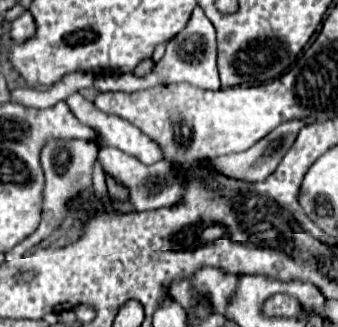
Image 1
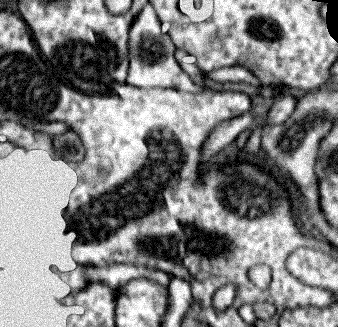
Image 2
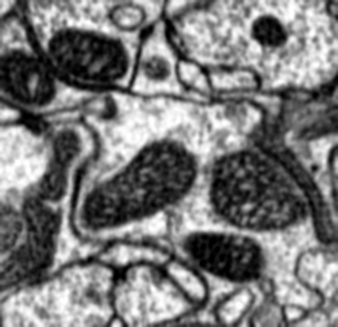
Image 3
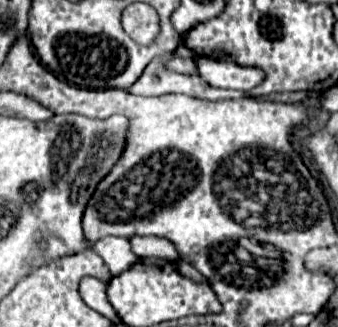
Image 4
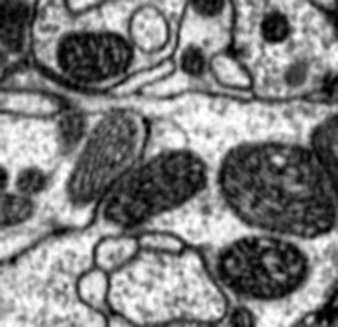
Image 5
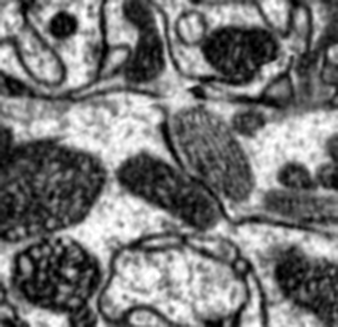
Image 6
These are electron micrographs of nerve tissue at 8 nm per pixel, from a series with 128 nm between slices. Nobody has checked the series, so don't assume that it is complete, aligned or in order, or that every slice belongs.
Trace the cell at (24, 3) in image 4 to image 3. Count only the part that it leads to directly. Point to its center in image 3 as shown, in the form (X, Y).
(3, 1)

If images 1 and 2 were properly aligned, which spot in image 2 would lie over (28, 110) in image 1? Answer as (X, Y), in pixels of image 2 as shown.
(316, 103)

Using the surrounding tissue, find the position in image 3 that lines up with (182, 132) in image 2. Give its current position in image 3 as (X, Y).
(184, 139)

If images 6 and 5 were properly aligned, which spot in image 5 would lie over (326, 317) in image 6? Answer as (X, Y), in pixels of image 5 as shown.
(3, 315)

